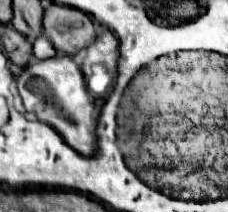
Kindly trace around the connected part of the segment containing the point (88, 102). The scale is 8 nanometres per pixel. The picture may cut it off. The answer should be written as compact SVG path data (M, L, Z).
M57 55L53 59L33 63L29 67L29 71L35 77L29 85L31 91L27 87L21 87L21 97L23 97L25 109L35 113L39 121L49 123L67 141L67 145L71 145L75 151L79 151L81 155L93 155L95 153L97 115L95 115L93 97L87 91L81 69L73 63L73 59L69 55Z

